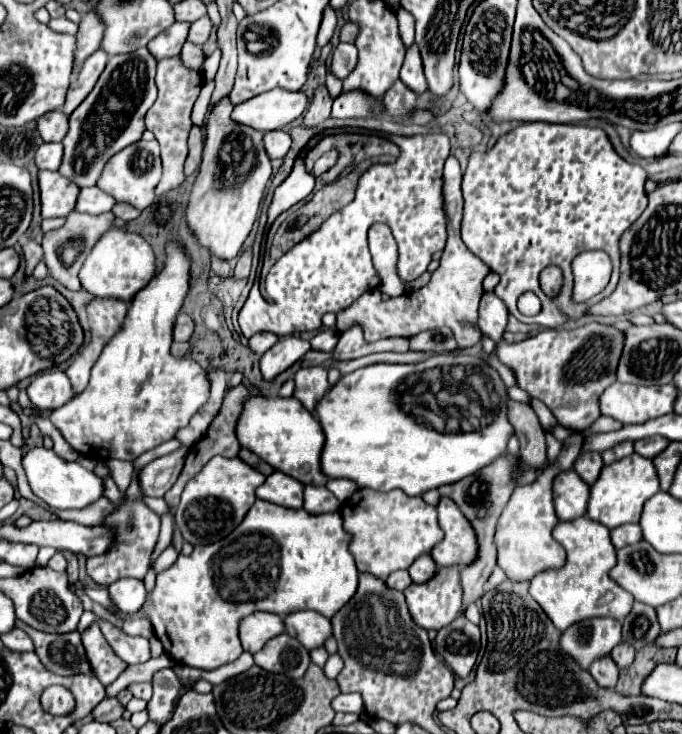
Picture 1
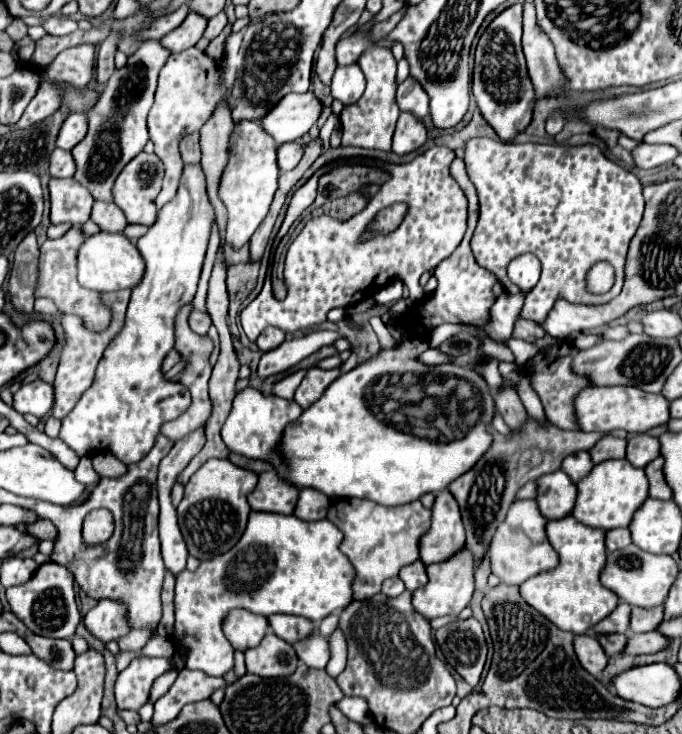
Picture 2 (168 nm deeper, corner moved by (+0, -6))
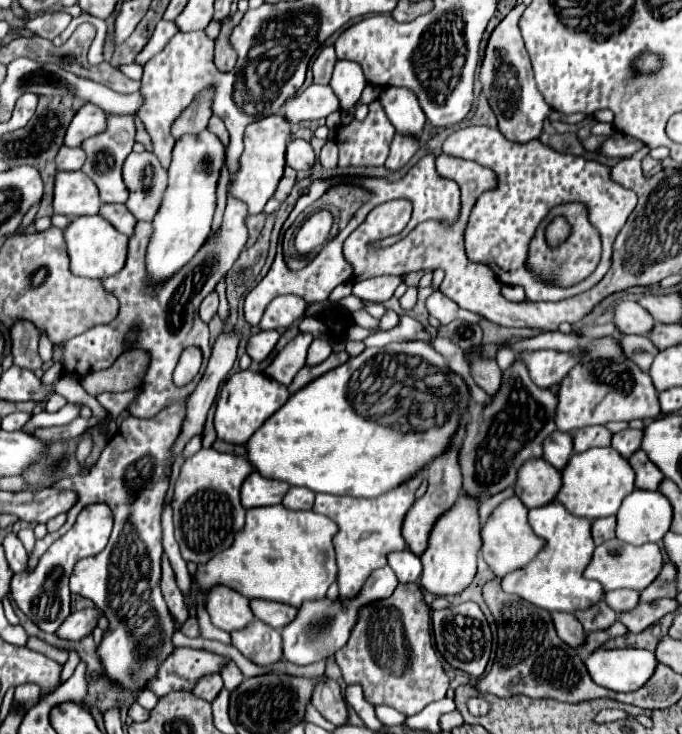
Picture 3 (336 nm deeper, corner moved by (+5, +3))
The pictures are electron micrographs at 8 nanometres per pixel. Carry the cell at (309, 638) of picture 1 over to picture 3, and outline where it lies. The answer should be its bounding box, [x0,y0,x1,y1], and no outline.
[251,599,297,629]

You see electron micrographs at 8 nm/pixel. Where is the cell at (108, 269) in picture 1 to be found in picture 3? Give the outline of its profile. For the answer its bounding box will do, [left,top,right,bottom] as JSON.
[65,215,129,279]

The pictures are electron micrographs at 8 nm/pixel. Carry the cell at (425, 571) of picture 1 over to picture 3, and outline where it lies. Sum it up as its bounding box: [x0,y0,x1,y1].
[389,549,421,583]

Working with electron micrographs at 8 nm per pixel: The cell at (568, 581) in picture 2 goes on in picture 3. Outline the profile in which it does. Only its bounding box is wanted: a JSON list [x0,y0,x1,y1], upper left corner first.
[501,503,605,613]

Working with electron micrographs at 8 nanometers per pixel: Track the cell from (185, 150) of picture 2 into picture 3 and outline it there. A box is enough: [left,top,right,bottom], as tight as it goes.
[171,91,211,139]

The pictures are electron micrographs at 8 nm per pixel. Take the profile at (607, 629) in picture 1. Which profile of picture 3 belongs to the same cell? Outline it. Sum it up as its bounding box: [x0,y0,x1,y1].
[605,589,639,613]

